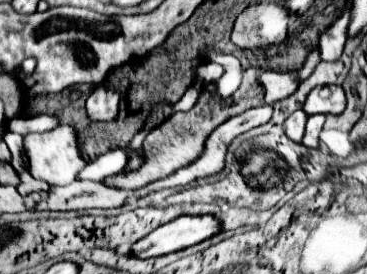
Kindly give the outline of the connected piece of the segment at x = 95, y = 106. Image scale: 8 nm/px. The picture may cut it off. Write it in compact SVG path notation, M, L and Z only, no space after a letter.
M98 86L87 99L87 115L93 121L112 121L118 115L119 103L117 91Z

